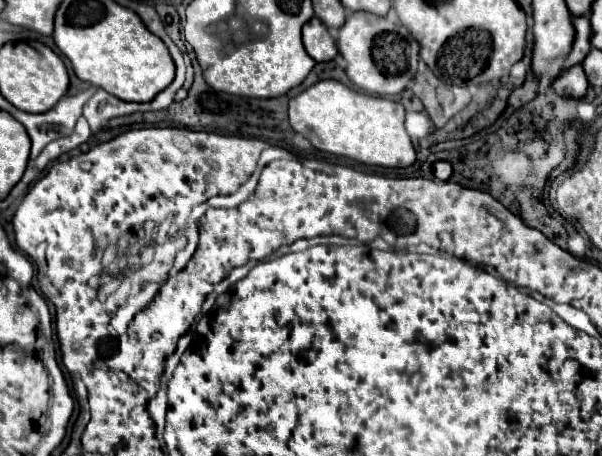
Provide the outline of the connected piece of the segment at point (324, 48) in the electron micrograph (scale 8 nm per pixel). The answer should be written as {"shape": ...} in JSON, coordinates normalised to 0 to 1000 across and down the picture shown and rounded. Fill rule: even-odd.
{"shape":[[[520,37],[517,46],[510,46],[503,55],[503,99],[507,99],[507,112],[513,116],[513,125],[523,129],[527,138],[550,134],[560,121],[560,99],[556,99],[553,81],[547,77],[540,55],[533,55],[533,46],[527,37]]]}

